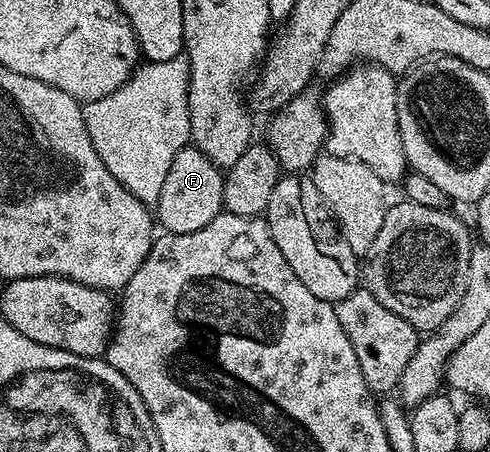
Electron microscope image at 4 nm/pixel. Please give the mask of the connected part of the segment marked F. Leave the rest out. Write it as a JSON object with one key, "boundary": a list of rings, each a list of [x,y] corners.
{"boundary":[[[187,144],[180,152],[176,152],[172,165],[168,167],[168,176],[160,187],[156,203],[157,225],[168,234],[191,234],[200,232],[204,224],[212,224],[212,220],[223,213],[223,177],[223,171],[216,164],[212,164],[193,144]]]}

